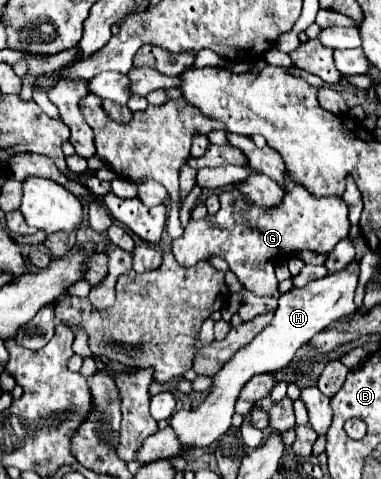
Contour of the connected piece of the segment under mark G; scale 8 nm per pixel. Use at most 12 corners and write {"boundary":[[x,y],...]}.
{"boundary":[[286,185],[284,205],[248,209],[238,189],[172,241],[192,267],[220,257],[258,297],[274,265],[348,237],[340,197]]}

